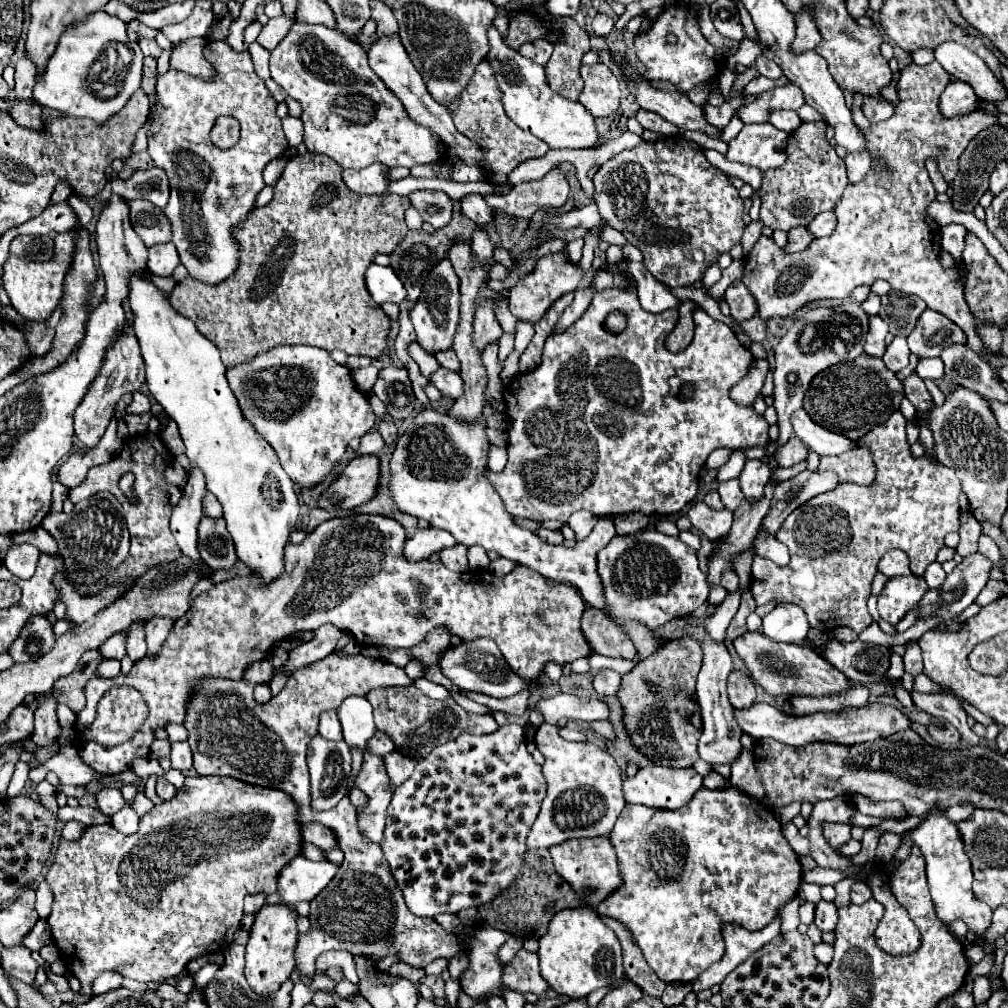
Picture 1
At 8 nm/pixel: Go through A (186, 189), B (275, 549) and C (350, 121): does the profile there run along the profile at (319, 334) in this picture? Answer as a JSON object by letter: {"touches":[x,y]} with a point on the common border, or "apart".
{"A":{"touches":[238,254]},"B":{"touches":[198,331]},"C":{"touches":[328,156]}}

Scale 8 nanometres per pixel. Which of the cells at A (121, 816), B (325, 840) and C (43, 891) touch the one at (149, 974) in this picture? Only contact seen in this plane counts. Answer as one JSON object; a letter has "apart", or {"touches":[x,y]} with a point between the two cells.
{"A":{"touches":[124,833]},"B":{"touches":[301,833]},"C":{"touches":[52,894]}}

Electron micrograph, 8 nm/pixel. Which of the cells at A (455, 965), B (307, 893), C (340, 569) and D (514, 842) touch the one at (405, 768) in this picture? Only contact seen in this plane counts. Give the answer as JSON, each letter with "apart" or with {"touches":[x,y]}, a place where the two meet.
{"A":"apart","B":"apart","C":"apart","D":{"touches":[408,777]}}

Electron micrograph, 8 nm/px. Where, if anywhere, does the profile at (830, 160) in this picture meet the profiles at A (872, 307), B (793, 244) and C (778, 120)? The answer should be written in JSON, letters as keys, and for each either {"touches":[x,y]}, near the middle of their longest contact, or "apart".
{"A":"apart","B":{"touches":[797,226]},"C":{"touches":[795,128]}}

